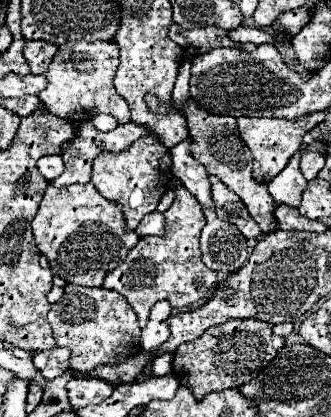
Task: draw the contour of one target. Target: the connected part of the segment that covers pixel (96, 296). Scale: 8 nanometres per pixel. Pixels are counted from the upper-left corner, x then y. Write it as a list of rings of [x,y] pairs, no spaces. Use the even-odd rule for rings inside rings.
[[[76,284],[64,286],[64,296],[52,304],[48,312],[56,346],[70,348],[70,368],[86,374],[106,364],[122,364],[130,356],[136,356],[140,346],[140,326],[130,304],[118,292],[106,288],[84,288]]]

